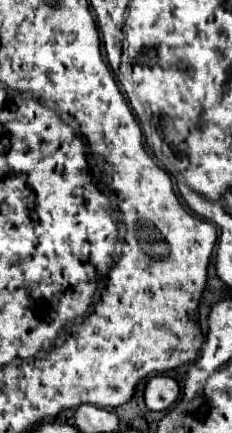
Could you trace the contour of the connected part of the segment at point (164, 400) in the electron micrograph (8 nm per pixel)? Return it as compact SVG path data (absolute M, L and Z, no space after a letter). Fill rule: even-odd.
M154 375L146 381L144 387L144 403L150 411L168 409L180 395L178 383L168 375Z

